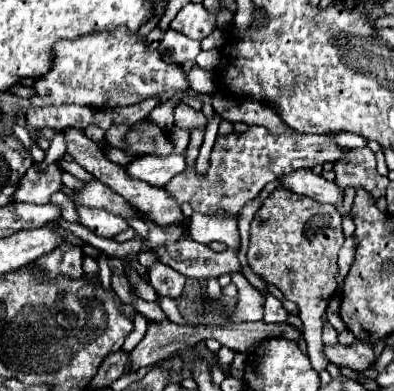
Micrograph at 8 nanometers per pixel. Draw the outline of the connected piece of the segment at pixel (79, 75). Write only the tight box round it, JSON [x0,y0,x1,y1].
[31,30,189,110]

